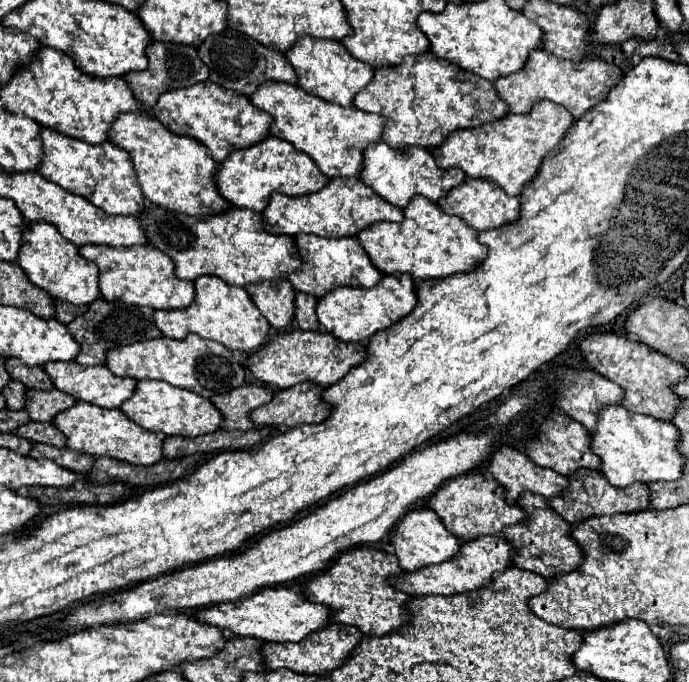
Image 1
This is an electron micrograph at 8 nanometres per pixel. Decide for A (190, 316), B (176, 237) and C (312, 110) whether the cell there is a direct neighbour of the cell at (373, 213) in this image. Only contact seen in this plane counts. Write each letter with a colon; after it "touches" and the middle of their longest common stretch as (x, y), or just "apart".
A: apart
B: touches (271, 232)
C: touches (343, 176)

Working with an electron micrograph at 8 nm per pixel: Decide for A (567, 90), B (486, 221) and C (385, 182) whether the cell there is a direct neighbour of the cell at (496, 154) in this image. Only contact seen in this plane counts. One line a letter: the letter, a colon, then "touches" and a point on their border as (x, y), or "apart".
A: touches (546, 100)
B: touches (494, 184)
C: touches (446, 168)

